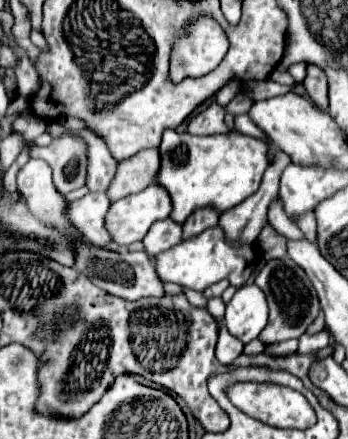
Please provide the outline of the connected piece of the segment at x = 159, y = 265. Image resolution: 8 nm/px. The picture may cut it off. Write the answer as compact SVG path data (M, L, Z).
M210 228L202 232L202 236L194 236L194 240L184 240L176 244L174 248L162 252L156 256L156 272L162 282L174 282L184 288L192 288L196 292L204 292L208 286L220 280L230 280L232 286L240 288L248 282L252 276L256 264L260 262L258 250L254 244L240 246L240 248L230 248L222 236L222 230Z

